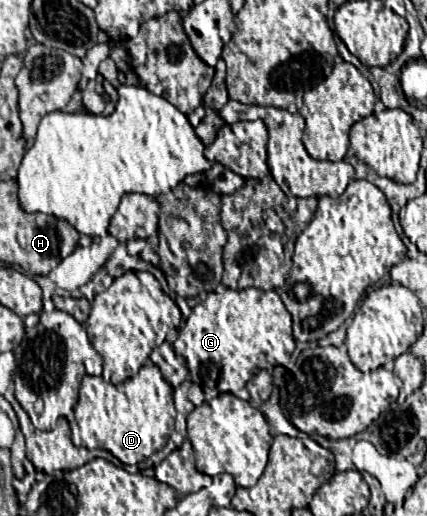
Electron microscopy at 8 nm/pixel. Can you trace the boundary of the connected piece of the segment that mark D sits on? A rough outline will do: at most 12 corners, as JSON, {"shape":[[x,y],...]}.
{"shape":[[147,362],[119,386],[85,376],[77,447],[137,464],[174,431],[173,390]]}

